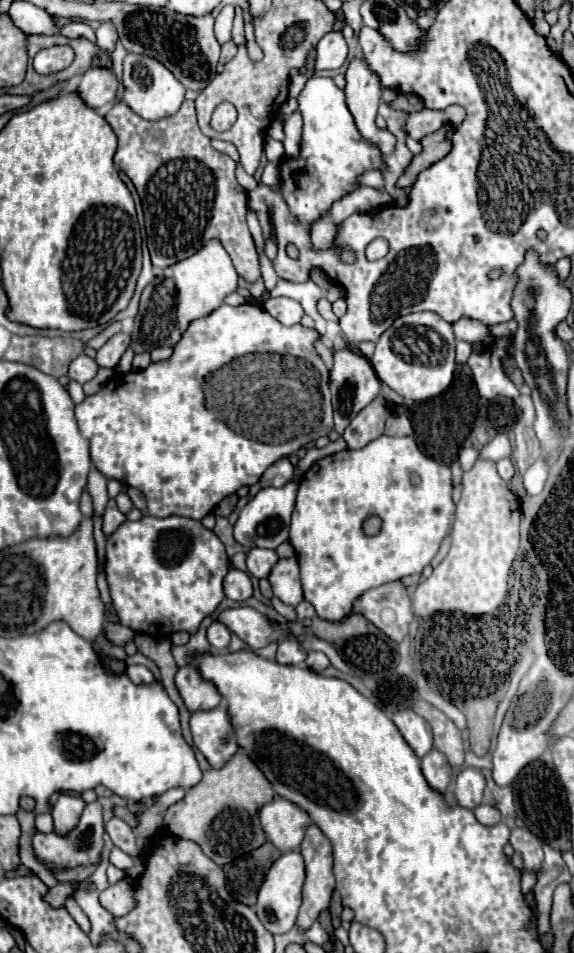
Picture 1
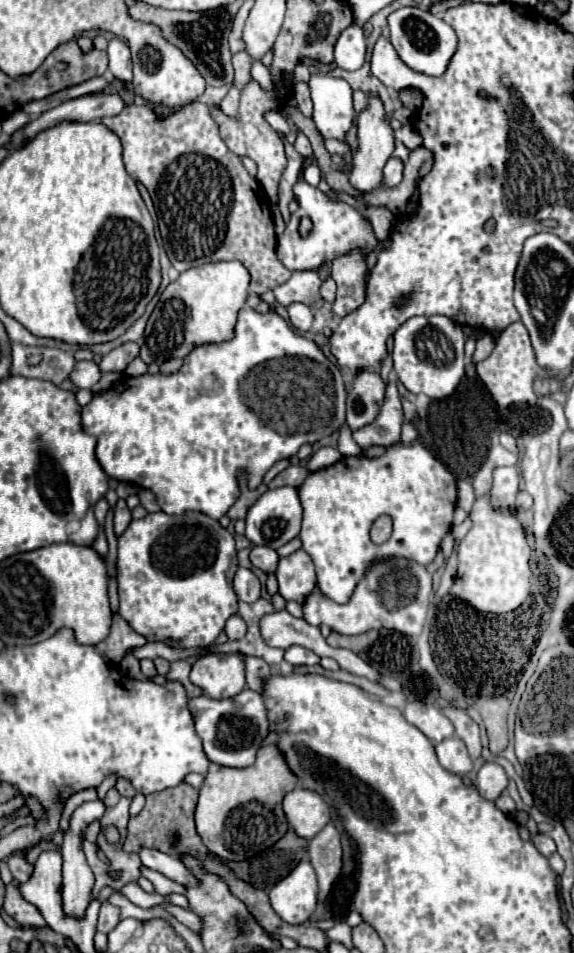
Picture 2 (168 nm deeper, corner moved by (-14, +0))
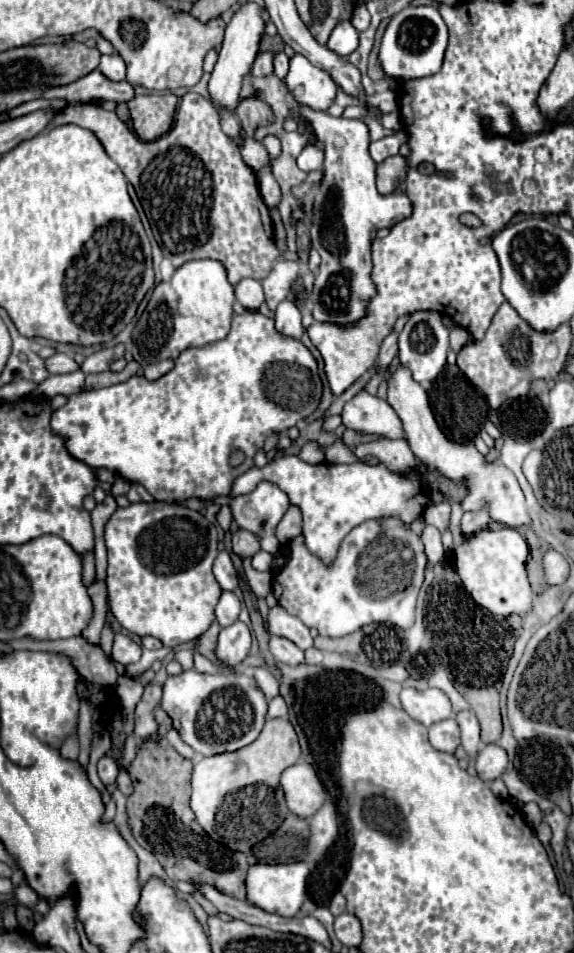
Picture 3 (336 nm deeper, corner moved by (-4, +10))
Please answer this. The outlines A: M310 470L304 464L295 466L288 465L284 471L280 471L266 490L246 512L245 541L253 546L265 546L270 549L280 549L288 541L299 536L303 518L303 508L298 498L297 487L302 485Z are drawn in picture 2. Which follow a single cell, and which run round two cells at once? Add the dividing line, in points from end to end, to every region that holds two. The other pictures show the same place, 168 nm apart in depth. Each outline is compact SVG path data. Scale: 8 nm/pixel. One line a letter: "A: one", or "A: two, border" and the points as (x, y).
A: two, border (269, 488), (285, 485), (296, 488)

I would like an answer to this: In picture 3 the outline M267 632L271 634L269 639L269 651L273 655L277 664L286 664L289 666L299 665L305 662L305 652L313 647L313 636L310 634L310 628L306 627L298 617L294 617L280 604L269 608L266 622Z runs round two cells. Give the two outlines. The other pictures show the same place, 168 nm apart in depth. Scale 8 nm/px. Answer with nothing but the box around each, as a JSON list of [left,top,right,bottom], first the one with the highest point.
[[266,604,313,652],[269,635,305,666]]

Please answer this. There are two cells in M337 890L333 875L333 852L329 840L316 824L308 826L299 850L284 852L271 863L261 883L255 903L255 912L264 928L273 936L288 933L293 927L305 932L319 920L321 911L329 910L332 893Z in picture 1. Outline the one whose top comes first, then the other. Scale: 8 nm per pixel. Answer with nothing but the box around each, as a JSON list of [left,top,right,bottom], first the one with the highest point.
[[295,824,337,932],[255,851,306,936]]

